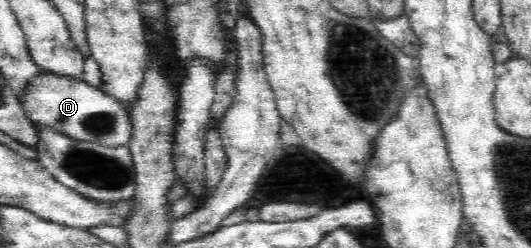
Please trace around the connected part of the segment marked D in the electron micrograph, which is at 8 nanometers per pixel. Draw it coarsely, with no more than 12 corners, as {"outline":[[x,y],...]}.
{"outline":[[42,71],[24,111],[77,140],[127,145],[130,117],[100,89]]}

